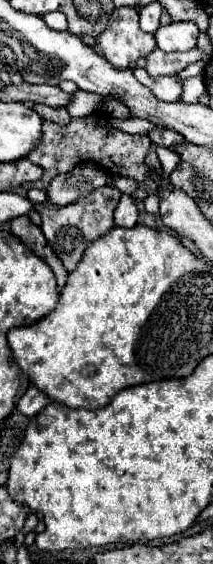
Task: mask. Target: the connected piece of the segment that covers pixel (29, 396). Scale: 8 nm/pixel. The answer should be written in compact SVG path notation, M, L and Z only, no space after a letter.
M28 387L26 393L20 397L18 401L18 411L26 417L34 417L38 415L44 407L48 405L48 397L44 393L40 393L36 387Z

